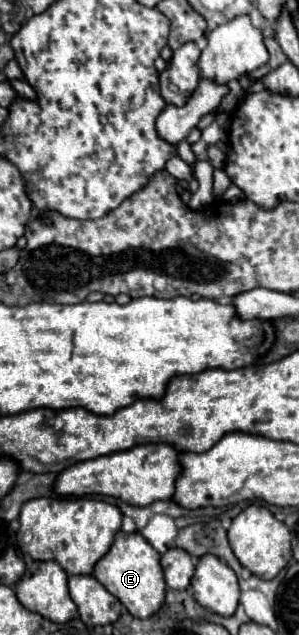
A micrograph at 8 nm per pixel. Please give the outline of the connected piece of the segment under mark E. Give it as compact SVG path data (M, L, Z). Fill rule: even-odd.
M119 531L107 555L95 565L93 575L127 607L133 617L147 619L155 615L165 601L165 577L159 559L161 555L143 539L141 533Z

